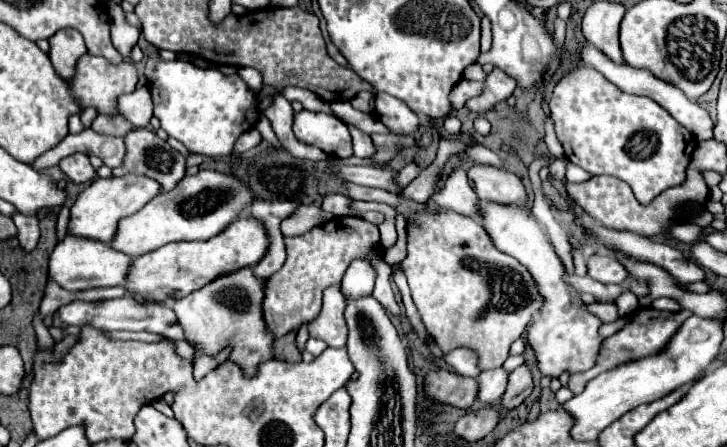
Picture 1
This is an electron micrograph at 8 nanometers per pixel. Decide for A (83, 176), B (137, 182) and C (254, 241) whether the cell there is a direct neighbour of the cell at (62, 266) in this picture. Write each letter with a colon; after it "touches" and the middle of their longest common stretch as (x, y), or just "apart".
A: apart
B: touches (89, 237)
C: touches (128, 272)

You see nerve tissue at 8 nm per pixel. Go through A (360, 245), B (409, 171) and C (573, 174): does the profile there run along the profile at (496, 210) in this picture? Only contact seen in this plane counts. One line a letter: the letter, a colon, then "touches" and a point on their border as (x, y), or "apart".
A: apart
B: apart
C: apart

